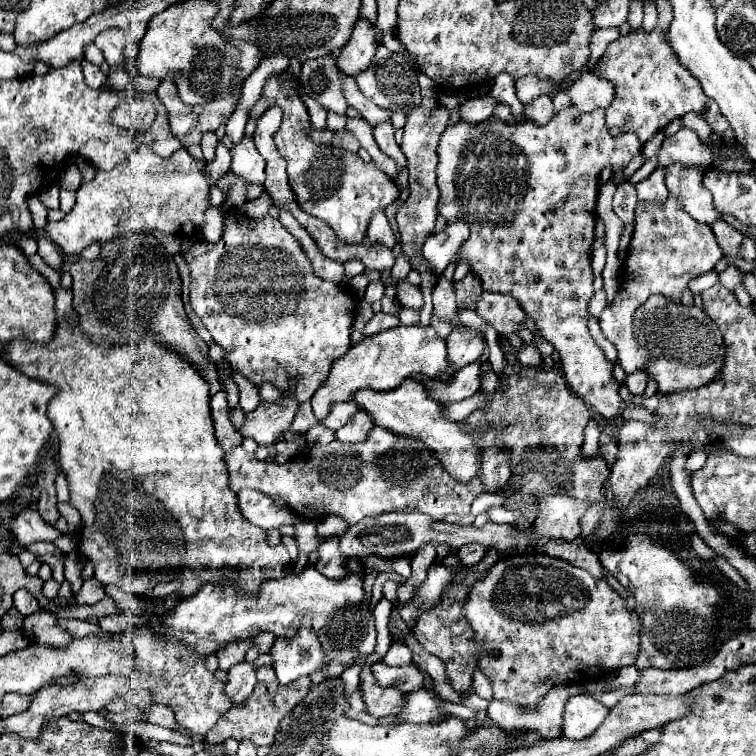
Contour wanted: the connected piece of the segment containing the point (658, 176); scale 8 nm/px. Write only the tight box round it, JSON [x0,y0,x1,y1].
[636,168,668,202]

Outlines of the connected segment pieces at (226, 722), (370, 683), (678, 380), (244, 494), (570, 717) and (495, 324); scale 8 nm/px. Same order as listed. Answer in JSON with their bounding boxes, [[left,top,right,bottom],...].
[[204,666,310,746],[354,656,406,718],[634,294,726,394],[238,488,300,530],[562,694,608,740],[476,292,524,334]]

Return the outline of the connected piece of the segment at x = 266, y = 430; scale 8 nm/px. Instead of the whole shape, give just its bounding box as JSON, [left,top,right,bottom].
[240,382,298,444]

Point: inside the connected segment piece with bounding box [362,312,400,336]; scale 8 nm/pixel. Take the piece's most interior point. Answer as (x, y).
(380, 321)

